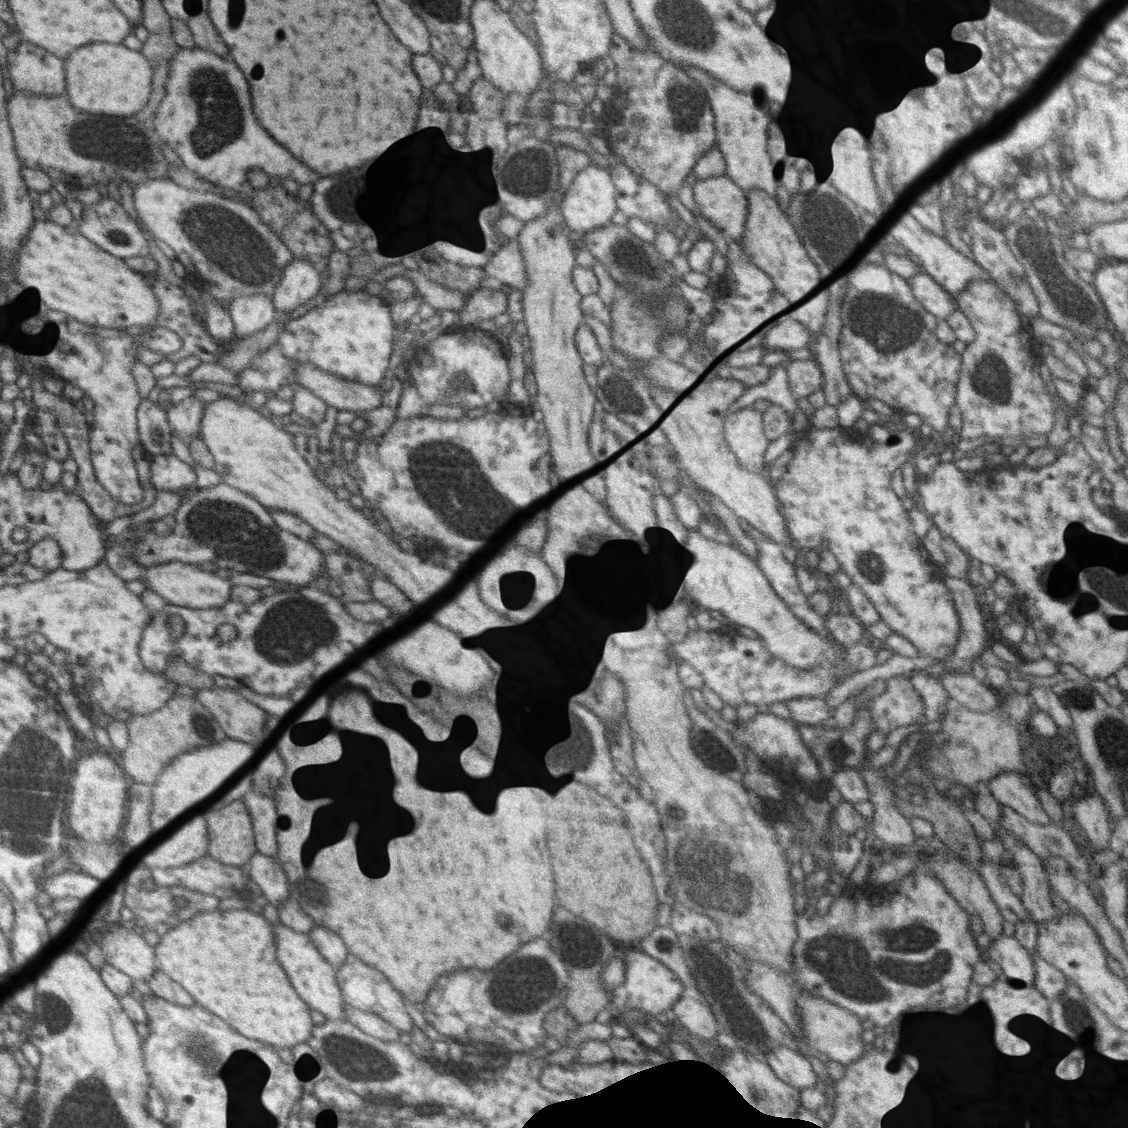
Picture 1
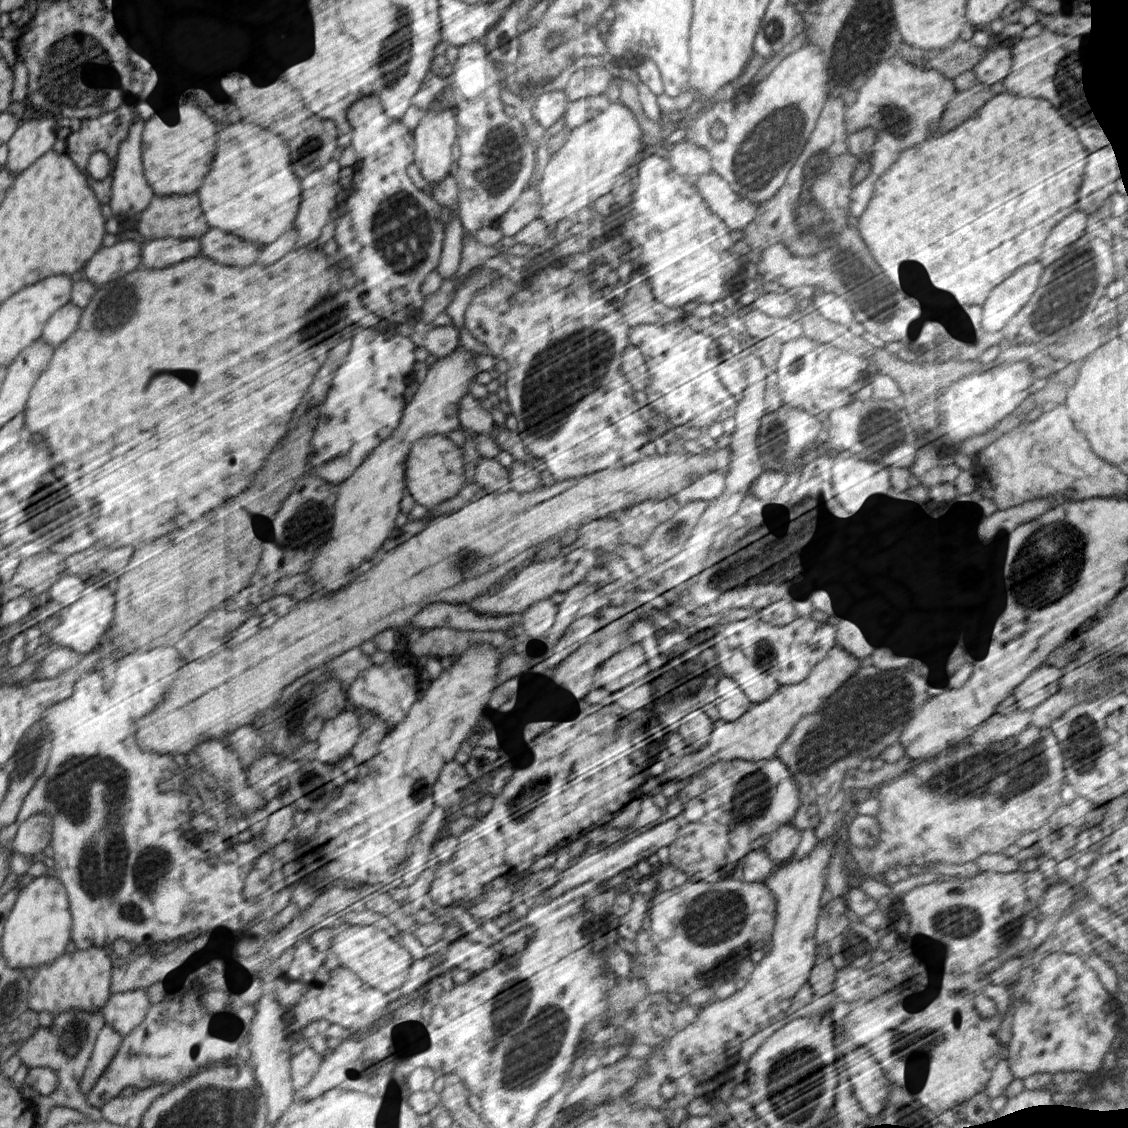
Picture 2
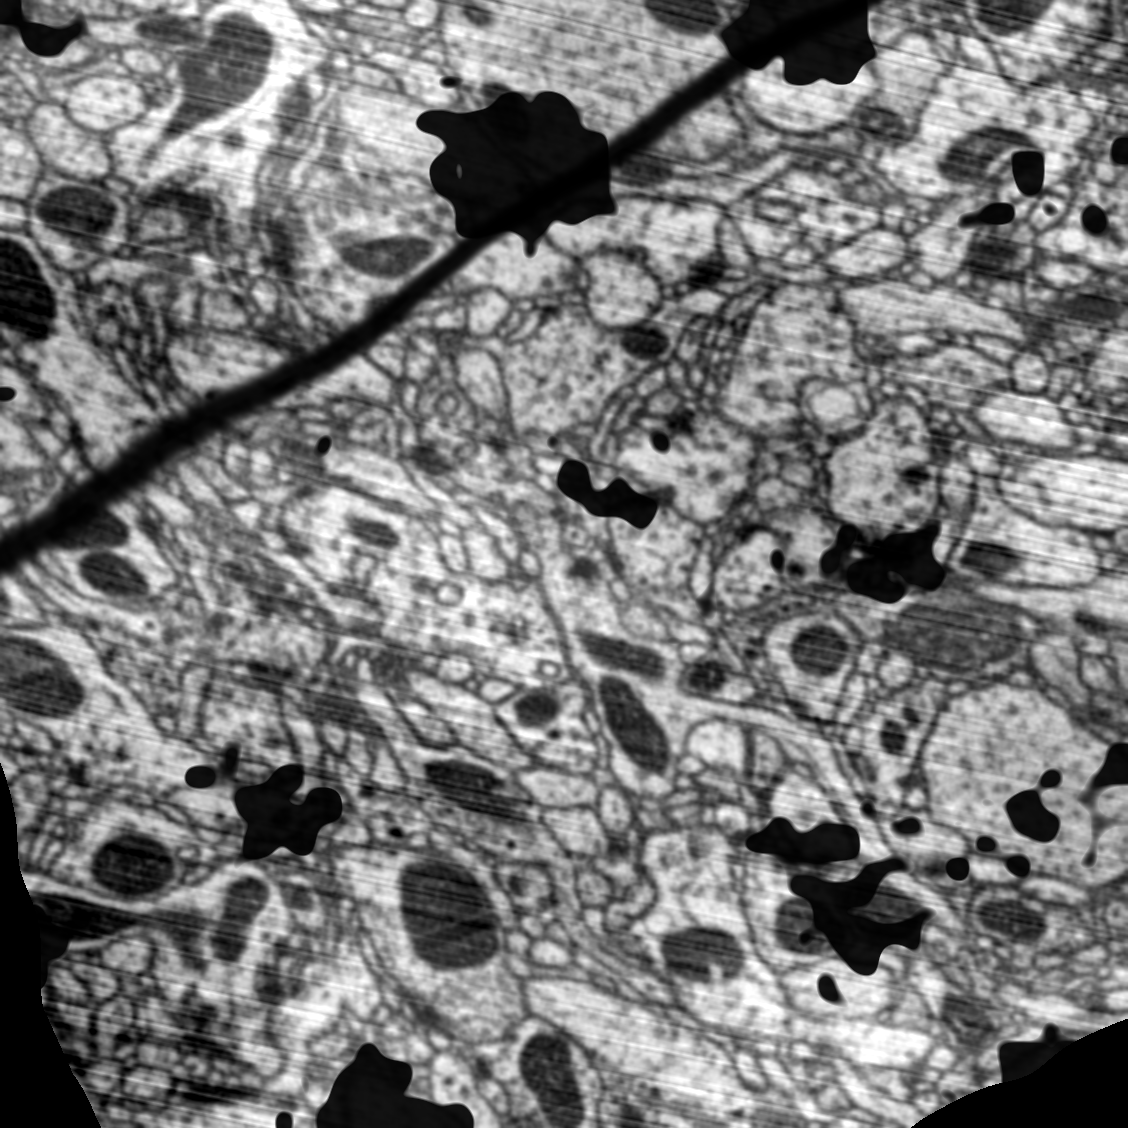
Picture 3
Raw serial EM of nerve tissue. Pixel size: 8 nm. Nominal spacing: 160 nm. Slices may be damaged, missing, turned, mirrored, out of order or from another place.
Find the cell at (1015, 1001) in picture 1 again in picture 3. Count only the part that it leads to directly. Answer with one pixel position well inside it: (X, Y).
(64, 147)

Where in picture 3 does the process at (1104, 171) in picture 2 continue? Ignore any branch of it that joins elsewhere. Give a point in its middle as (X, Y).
(1046, 890)

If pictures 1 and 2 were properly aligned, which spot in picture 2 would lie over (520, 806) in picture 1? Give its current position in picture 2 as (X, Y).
(232, 493)

